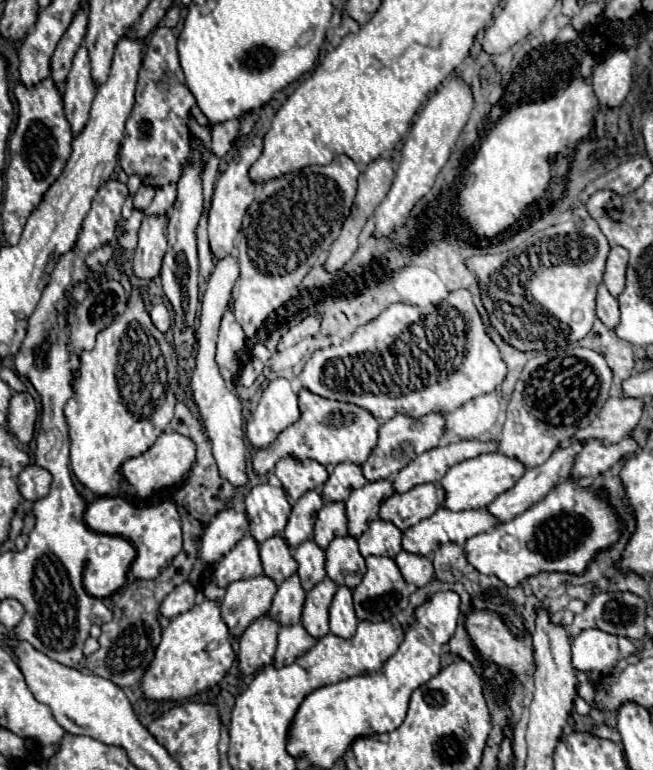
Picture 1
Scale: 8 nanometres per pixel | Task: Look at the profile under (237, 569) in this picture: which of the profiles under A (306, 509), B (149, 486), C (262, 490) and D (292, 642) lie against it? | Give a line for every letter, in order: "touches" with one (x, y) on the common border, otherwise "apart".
A: apart
B: apart
C: touches (254, 538)
D: apart

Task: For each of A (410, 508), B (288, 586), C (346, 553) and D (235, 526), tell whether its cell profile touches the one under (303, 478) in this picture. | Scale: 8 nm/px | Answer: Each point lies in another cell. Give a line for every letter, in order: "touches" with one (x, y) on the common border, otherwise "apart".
A: apart
B: apart
C: apart
D: apart

